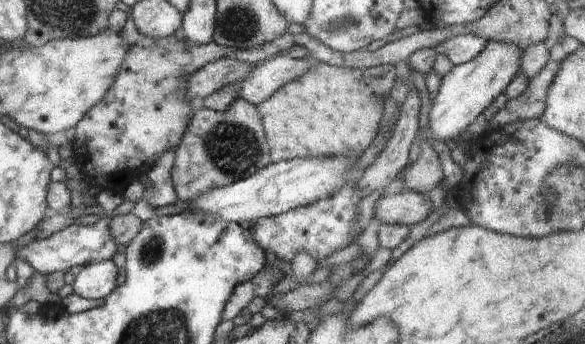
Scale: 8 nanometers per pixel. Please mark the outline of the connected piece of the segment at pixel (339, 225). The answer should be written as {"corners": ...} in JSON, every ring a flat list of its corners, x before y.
{"corners":[[357,180,348,183,335,195,318,200,309,206,259,219,251,226,253,240,266,255,291,263,295,255,299,255,301,251,309,251,318,262,345,248,357,214,357,204,363,199,356,190,356,182]]}

